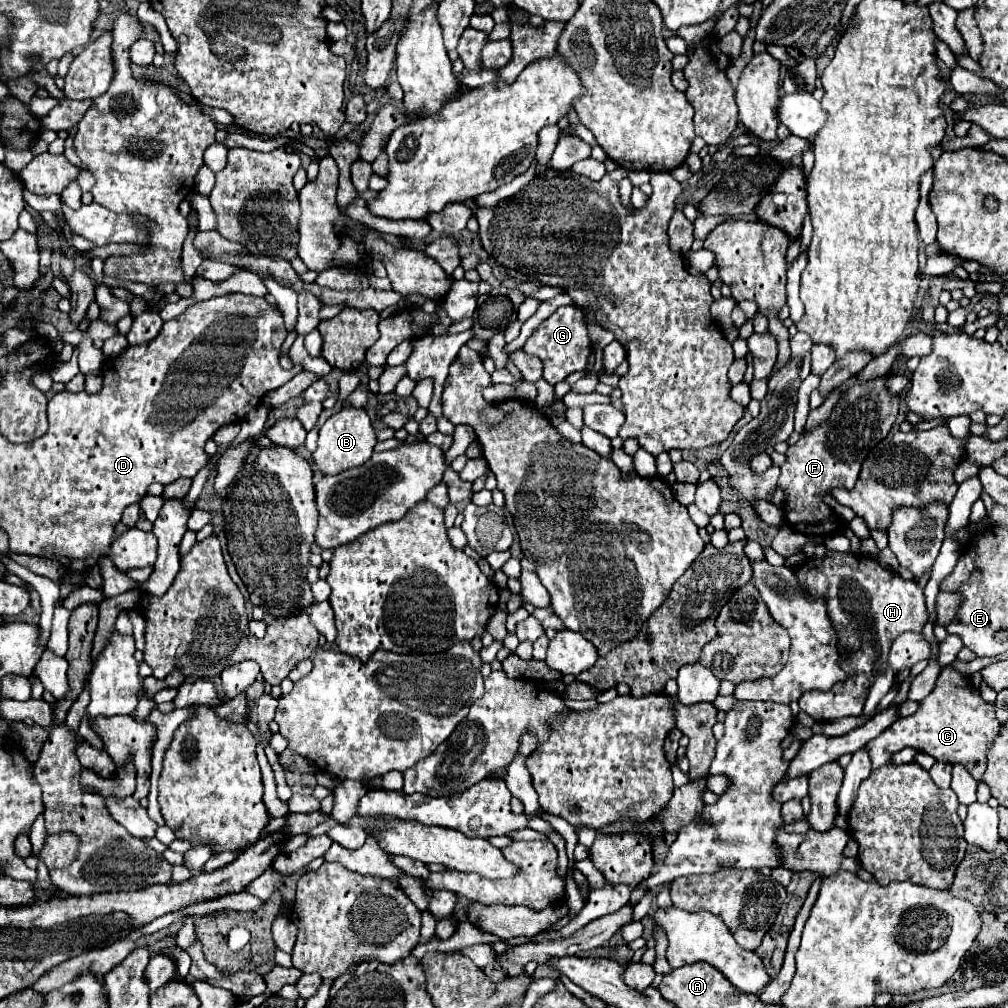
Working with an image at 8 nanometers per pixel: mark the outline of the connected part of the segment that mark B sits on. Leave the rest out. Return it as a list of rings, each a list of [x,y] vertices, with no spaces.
[[[343,406],[339,412],[329,416],[327,422],[319,428],[319,446],[313,454],[313,460],[323,474],[339,474],[347,468],[355,468],[365,460],[369,460],[375,442],[377,438],[371,420],[367,416],[367,410],[355,406]]]

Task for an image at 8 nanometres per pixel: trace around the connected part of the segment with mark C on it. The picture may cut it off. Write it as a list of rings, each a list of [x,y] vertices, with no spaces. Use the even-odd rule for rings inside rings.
[[[945,666],[937,678],[933,692],[919,704],[917,712],[907,718],[897,718],[883,734],[879,734],[865,748],[869,750],[873,768],[885,766],[891,762],[891,756],[903,748],[915,748],[917,752],[925,752],[939,762],[963,764],[975,780],[981,780],[985,764],[987,748],[991,748],[991,740],[999,730],[999,722],[995,718],[993,704],[985,702],[979,694],[973,692],[971,680],[959,674],[957,670]]]

